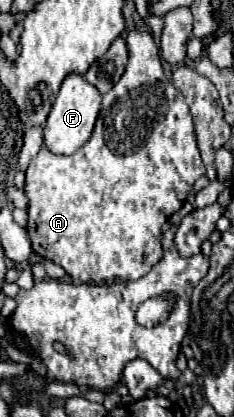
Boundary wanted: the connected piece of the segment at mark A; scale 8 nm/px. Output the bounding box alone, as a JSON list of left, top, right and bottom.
[23,26,205,284]

